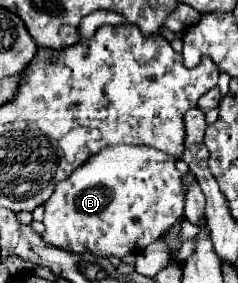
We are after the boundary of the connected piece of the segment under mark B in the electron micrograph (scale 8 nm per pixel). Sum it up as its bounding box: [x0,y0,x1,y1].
[43,145,185,257]

